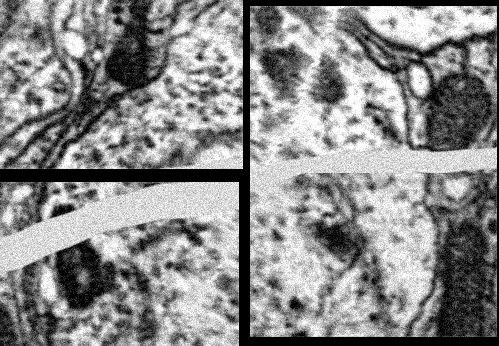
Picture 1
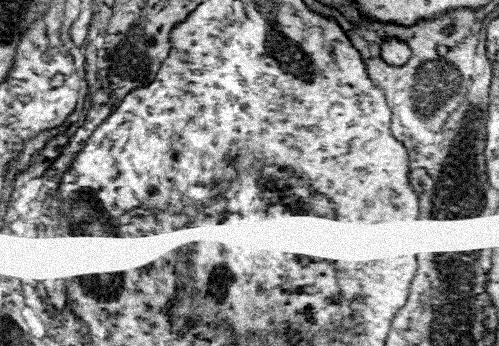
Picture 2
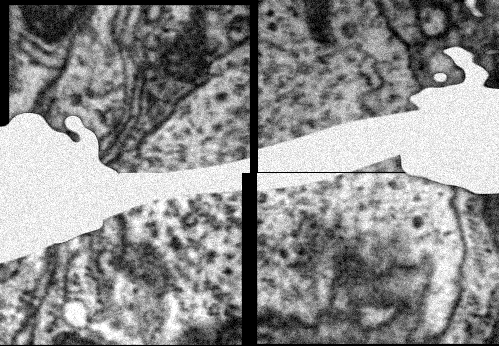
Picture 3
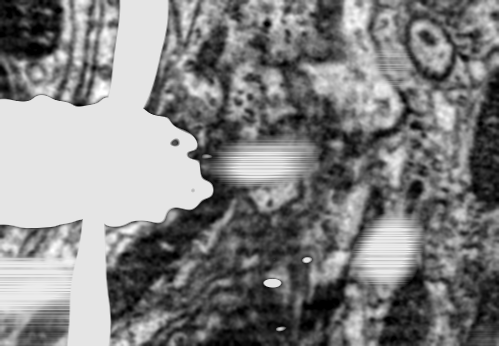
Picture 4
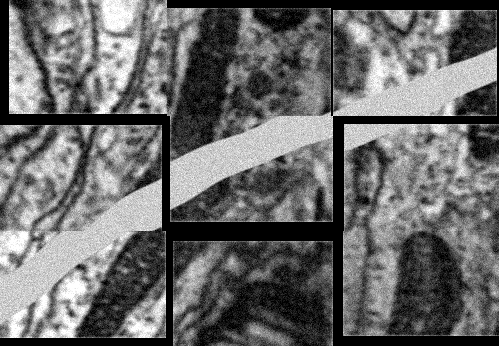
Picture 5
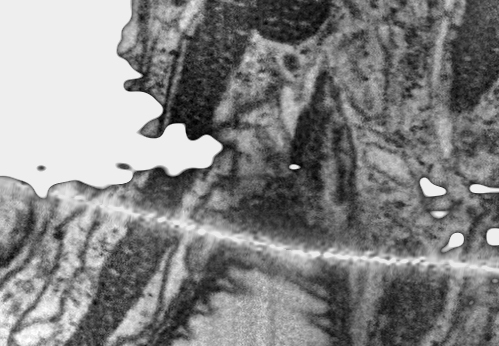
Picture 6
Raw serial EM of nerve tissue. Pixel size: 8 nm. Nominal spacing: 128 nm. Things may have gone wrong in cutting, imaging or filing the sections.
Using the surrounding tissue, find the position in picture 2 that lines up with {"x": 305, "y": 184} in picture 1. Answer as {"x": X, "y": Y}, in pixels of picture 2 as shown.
{"x": 286, "y": 158}

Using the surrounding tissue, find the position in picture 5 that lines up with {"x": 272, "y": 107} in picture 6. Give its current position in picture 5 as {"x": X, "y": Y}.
{"x": 266, "y": 98}

